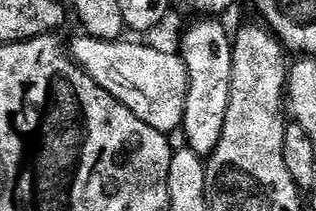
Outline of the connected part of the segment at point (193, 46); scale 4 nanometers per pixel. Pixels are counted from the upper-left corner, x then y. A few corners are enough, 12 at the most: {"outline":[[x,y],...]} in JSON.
{"outline":[[198,18],[182,36],[190,89],[181,128],[209,158],[224,134],[231,29]]}

